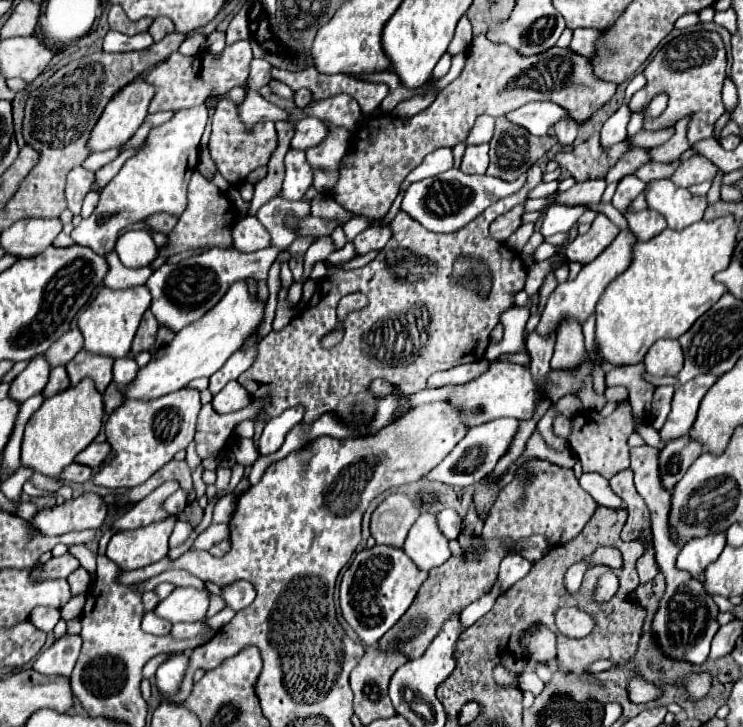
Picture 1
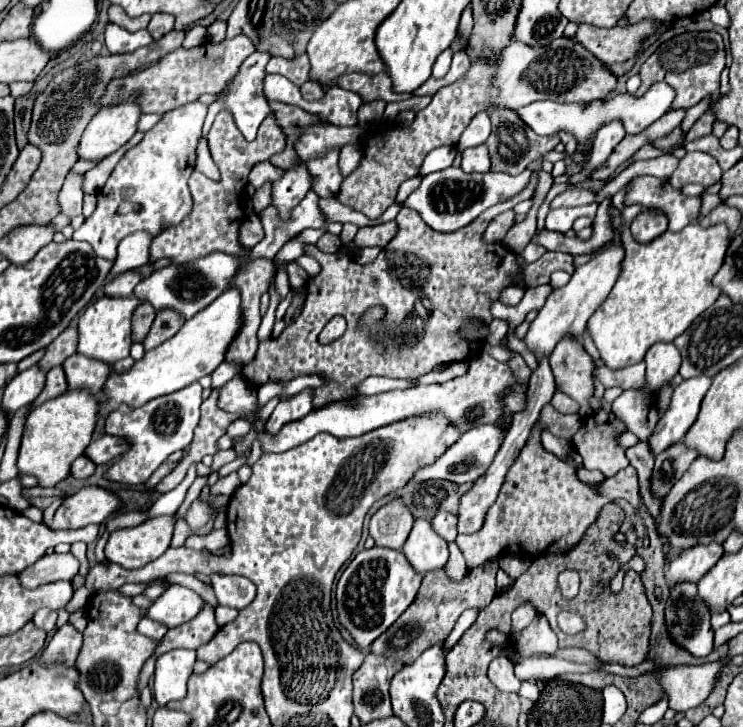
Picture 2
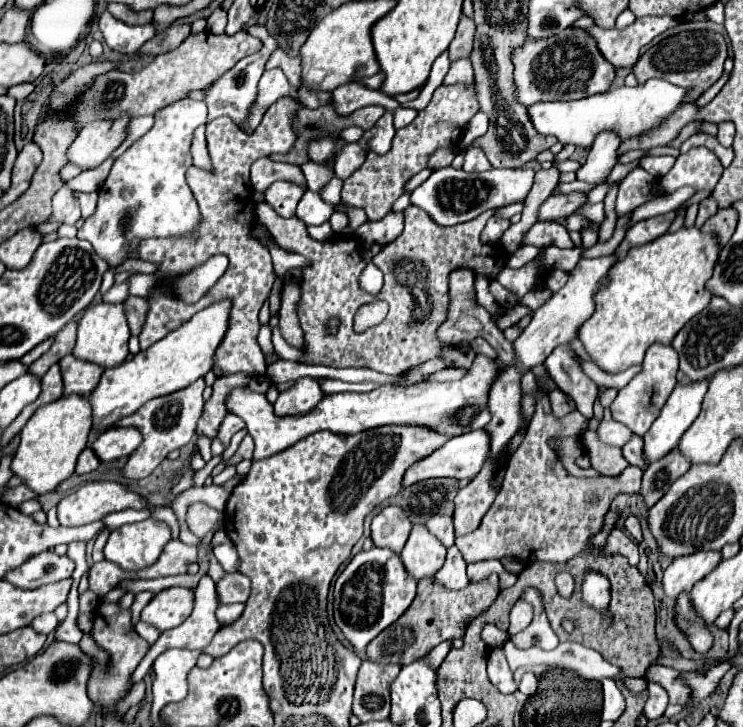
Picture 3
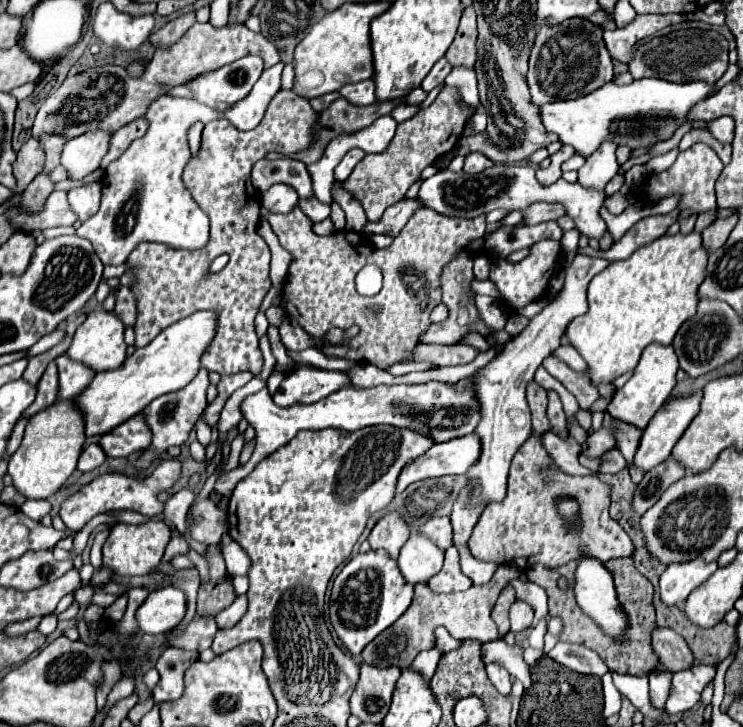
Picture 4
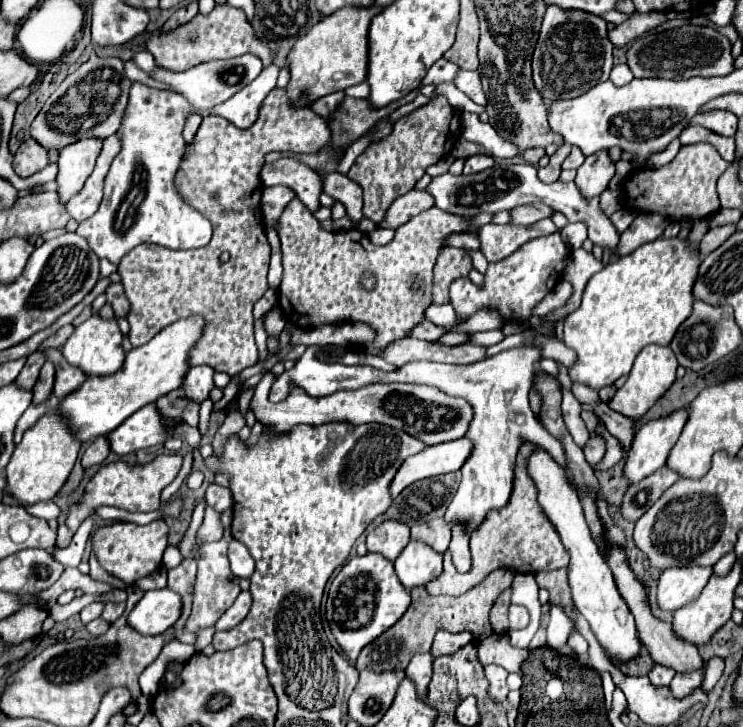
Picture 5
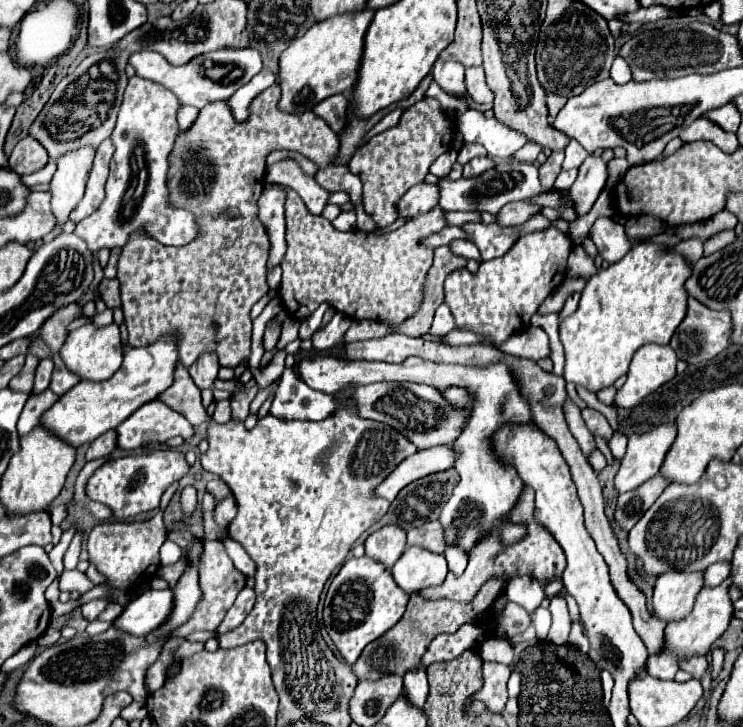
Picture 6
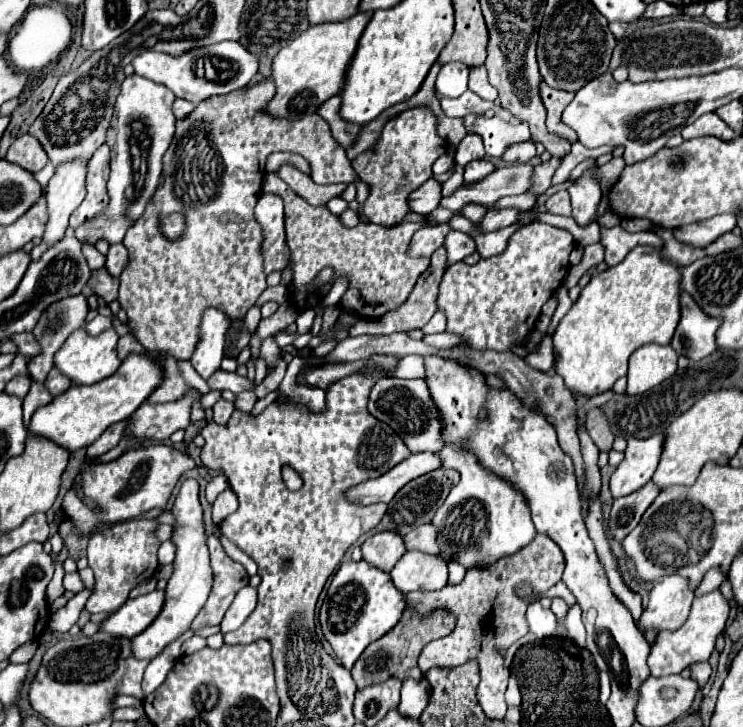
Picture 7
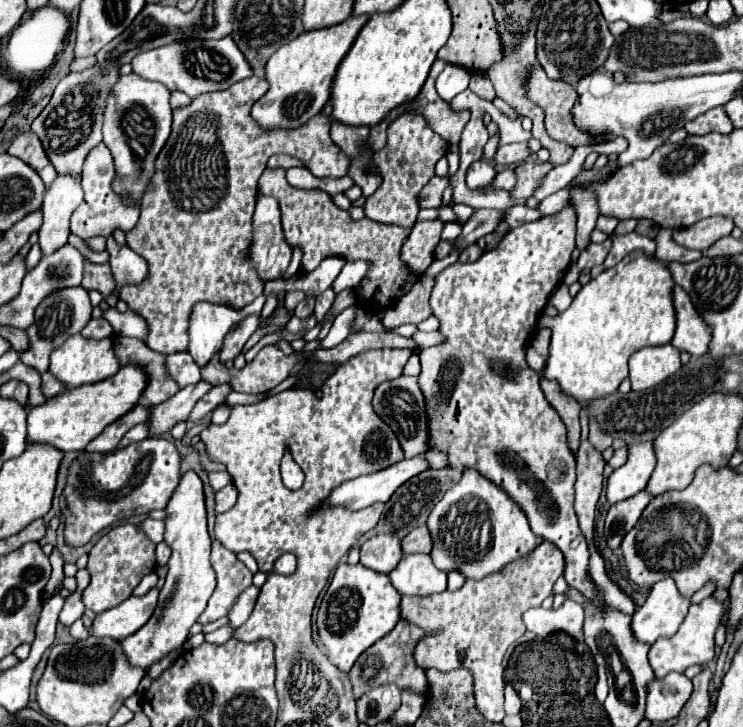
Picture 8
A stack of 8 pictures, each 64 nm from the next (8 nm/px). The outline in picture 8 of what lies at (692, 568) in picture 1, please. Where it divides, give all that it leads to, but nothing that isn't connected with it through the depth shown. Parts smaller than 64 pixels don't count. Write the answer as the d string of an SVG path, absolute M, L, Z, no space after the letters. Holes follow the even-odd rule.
M672 578L652 586L646 602L632 616L632 634L638 642L654 644L658 638L670 638L682 624L690 608L690 598L678 594Z

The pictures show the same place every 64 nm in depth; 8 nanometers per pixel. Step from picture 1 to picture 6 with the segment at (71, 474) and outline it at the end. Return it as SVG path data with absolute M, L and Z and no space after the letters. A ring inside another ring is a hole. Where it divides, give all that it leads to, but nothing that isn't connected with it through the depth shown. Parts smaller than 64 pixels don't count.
M116 430L106 432L104 436L100 436L100 440L94 440L86 452L86 460L94 460L94 458L102 458L108 456L114 448L116 448Z

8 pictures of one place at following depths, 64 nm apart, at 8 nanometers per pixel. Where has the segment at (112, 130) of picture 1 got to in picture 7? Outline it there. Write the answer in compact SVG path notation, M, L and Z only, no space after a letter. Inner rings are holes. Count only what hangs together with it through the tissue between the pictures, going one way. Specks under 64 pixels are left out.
M86 162L84 164L62 164L56 168L56 174L44 188L46 208L48 208L48 222L42 236L46 246L54 246L64 238L68 228L68 218L76 206L86 196L84 190L86 178Z

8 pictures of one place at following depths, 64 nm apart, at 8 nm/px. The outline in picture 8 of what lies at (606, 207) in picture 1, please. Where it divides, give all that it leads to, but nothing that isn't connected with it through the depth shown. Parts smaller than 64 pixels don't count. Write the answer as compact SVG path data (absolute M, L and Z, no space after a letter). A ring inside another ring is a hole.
M634 252L618 262L614 268L604 270L600 276L592 278L582 290L574 296L570 308L560 312L558 316L541 316L538 325L550 328L550 354L542 376L548 380L556 380L564 394L572 396L580 404L588 404L592 400L604 398L618 390L620 382L628 378L628 358L646 346L668 344L674 336L676 314L672 308L672 288L674 280L664 268L660 260L650 260L642 252Z

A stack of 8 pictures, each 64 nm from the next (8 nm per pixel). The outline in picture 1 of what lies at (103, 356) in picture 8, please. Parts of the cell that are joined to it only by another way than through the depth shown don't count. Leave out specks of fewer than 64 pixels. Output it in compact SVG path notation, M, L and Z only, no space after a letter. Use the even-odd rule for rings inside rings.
M134 286L128 290L108 290L102 288L98 296L82 310L78 318L78 328L84 336L84 350L90 354L110 356L110 358L124 358L130 352L132 338L140 324L144 310L150 306L150 292L146 286Z

